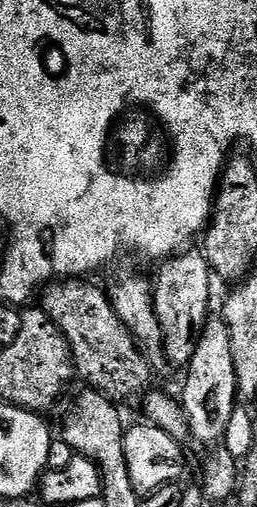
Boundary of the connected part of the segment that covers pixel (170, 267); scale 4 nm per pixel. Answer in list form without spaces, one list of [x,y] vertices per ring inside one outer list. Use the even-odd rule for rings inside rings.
[[[187,249],[161,263],[153,287],[153,308],[160,328],[161,345],[167,358],[174,364],[186,366],[192,360],[197,342],[204,331],[210,313],[210,296],[214,276],[203,253]]]

